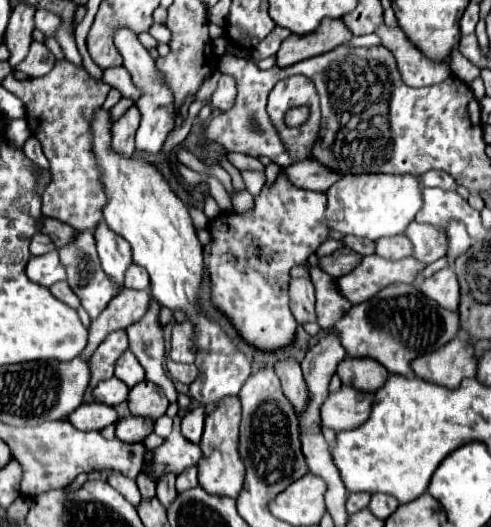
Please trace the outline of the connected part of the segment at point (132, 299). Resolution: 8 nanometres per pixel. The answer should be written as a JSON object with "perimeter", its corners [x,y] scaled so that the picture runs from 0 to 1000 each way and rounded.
{"perimeter":[[[248,546],[248,554],[224,569],[224,577],[208,588],[208,596],[187,607],[183,615],[183,641],[175,660],[159,672],[171,687],[187,676],[187,668],[200,660],[200,653],[232,626],[240,622],[261,622],[265,615],[281,611],[301,584],[305,558],[297,550],[269,550],[269,546]]]}

